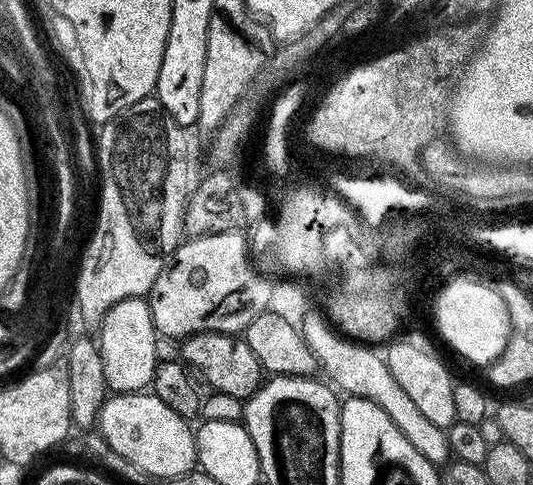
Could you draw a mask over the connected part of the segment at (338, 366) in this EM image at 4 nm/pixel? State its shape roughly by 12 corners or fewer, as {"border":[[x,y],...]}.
{"border":[[321,312],[300,331],[338,391],[371,400],[411,448],[441,468],[446,427],[427,420],[380,349]]}

